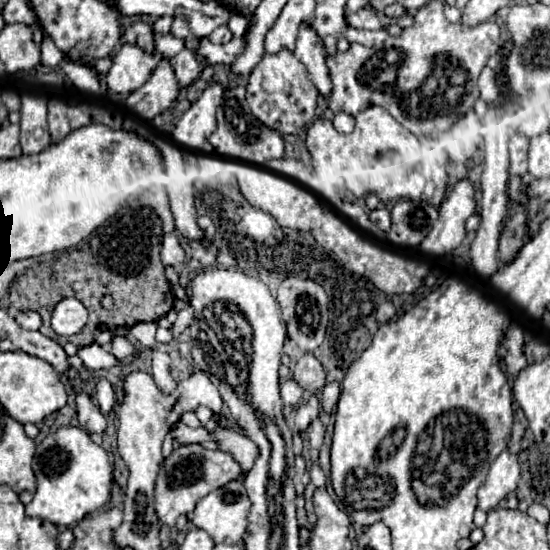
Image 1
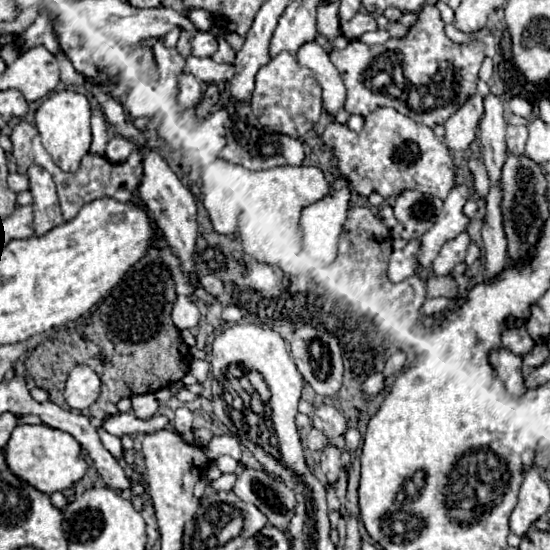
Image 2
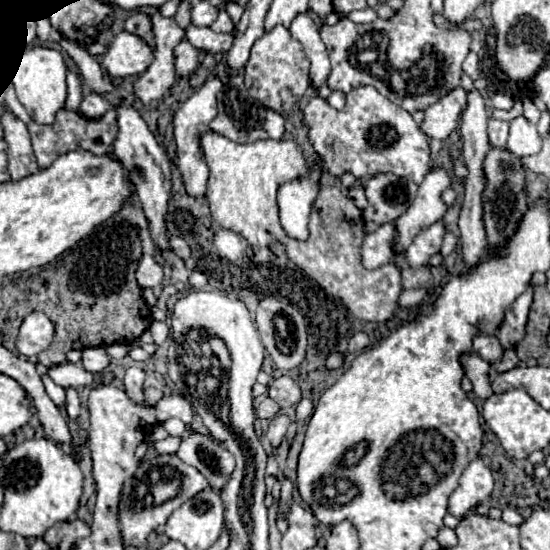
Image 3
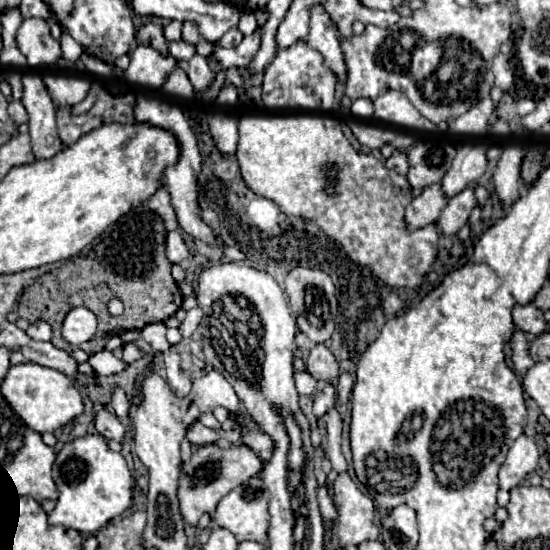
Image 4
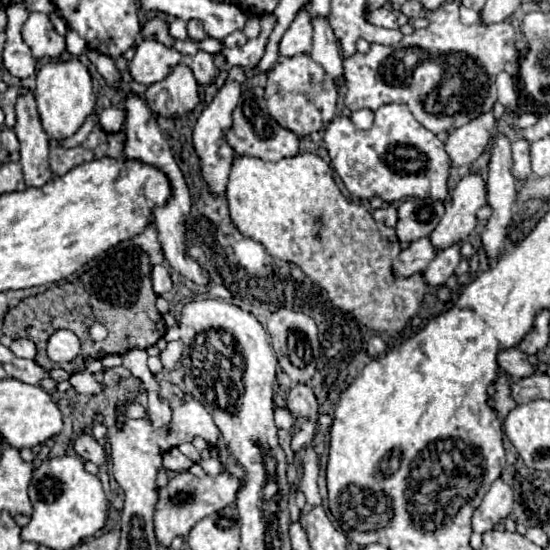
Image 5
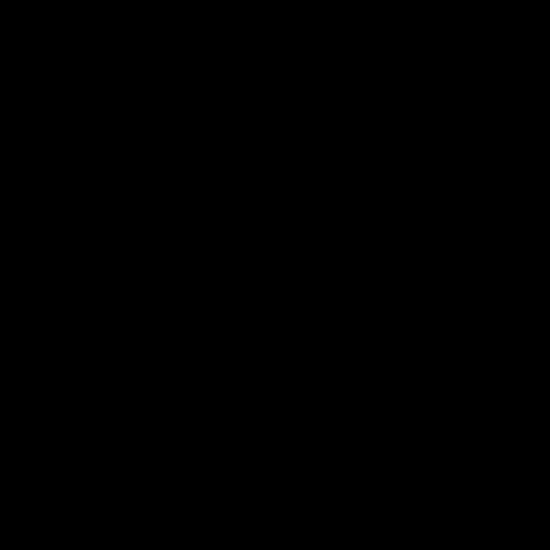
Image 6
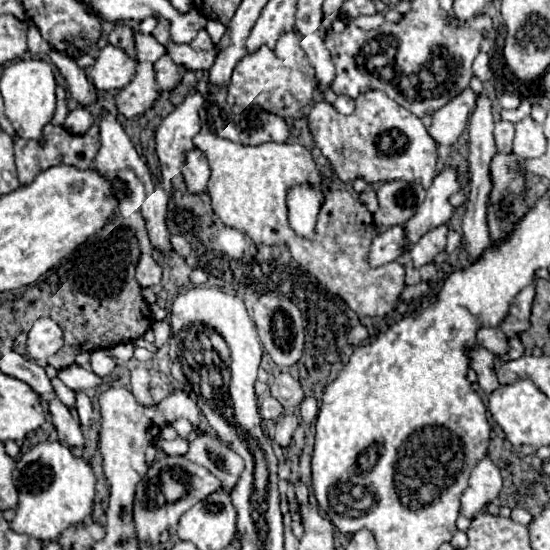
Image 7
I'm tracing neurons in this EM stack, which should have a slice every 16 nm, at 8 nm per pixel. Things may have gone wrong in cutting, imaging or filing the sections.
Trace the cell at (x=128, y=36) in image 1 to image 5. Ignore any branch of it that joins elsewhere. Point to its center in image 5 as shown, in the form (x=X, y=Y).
(x=156, y=29)

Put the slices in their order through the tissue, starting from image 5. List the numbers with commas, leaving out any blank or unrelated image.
5, 4, 1, 7, 3, 2

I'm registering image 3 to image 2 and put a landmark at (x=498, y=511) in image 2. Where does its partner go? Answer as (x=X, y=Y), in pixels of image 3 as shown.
(x=436, y=490)

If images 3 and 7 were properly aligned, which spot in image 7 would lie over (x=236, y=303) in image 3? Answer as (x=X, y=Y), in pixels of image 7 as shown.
(x=234, y=299)

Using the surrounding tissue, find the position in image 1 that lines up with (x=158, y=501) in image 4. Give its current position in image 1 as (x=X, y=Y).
(x=136, y=498)

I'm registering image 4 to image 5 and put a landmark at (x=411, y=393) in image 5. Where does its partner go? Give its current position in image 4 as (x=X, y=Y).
(x=430, y=353)

